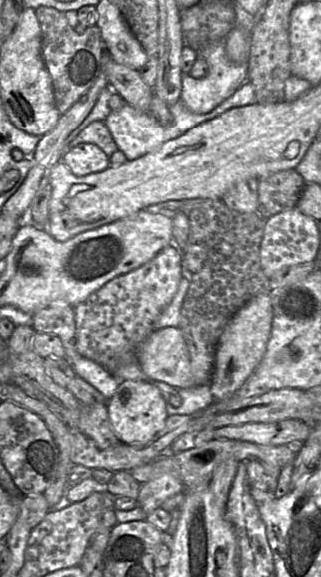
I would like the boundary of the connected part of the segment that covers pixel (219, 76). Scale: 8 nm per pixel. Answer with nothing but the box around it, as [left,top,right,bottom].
[181,40,247,114]

